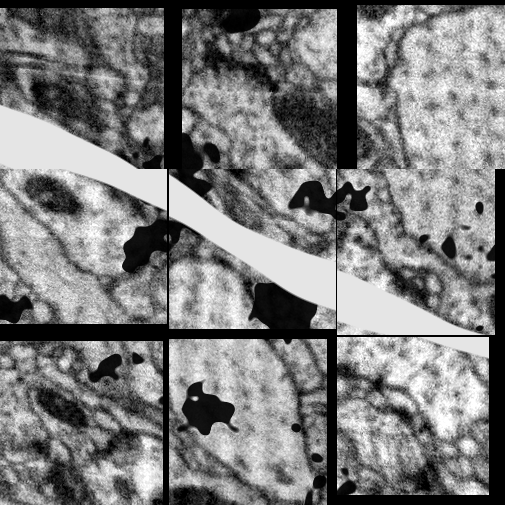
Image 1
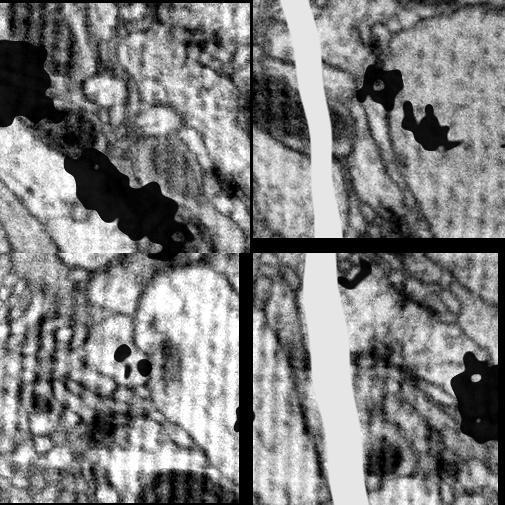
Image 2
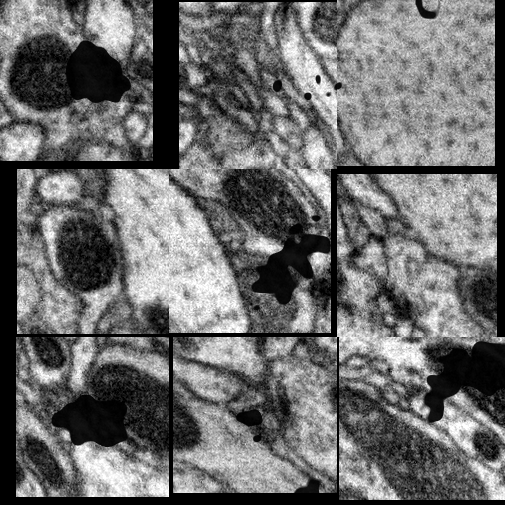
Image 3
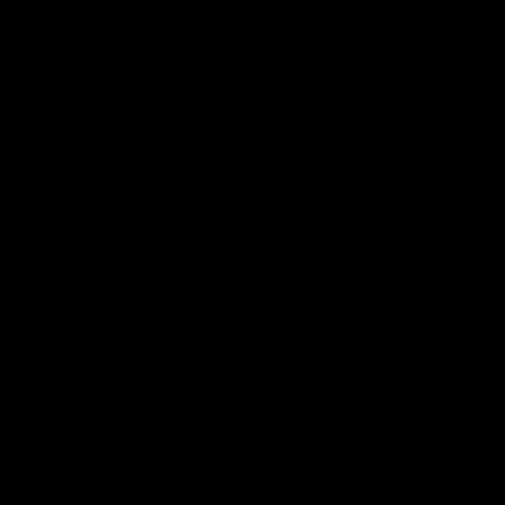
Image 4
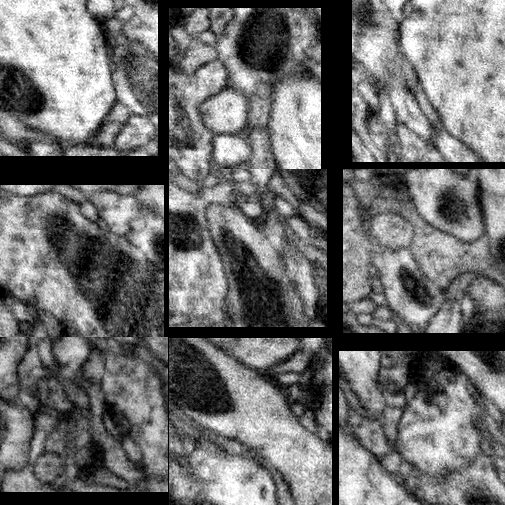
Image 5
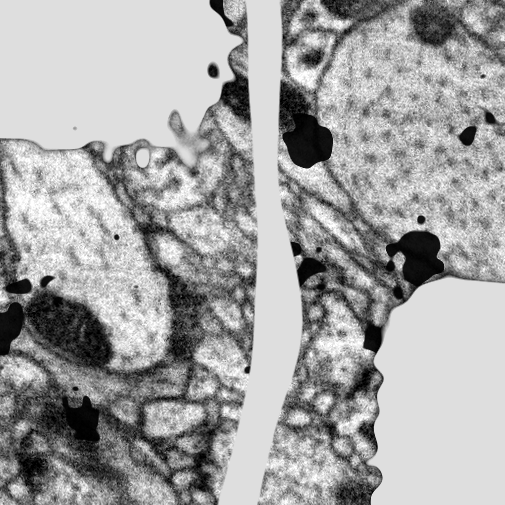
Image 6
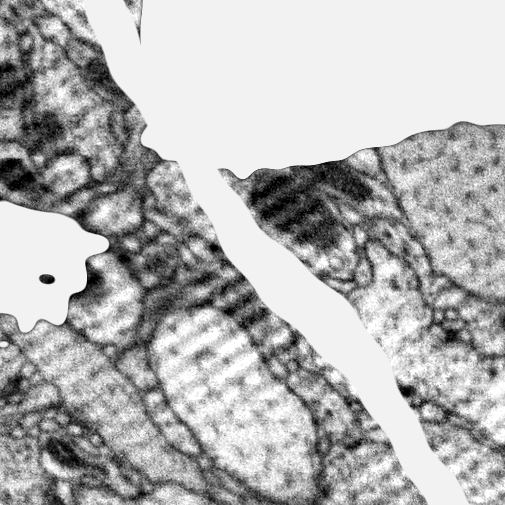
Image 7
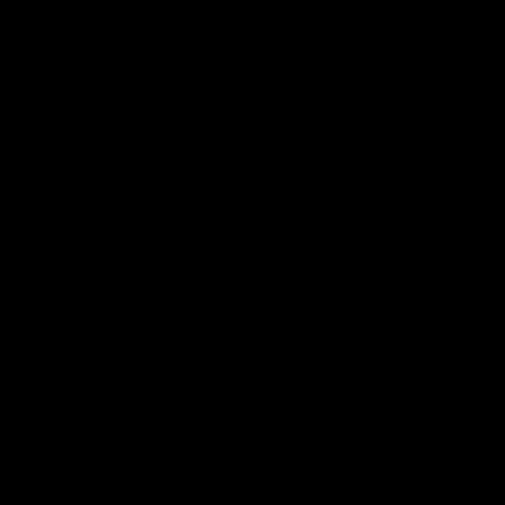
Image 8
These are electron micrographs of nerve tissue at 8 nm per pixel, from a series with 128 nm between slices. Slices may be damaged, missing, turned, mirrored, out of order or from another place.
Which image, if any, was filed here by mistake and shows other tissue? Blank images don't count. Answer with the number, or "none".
none

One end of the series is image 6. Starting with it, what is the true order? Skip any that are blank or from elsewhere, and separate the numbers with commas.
6, 5, 3, 7, 1, 2

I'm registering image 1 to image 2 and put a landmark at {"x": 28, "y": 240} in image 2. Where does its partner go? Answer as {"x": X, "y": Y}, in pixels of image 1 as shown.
{"x": 35, "y": 244}

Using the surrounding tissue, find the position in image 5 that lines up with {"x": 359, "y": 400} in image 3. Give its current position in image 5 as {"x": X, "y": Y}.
{"x": 56, "y": 212}

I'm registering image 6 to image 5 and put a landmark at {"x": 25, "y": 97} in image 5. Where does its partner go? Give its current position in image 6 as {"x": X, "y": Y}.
{"x": 90, "y": 348}

